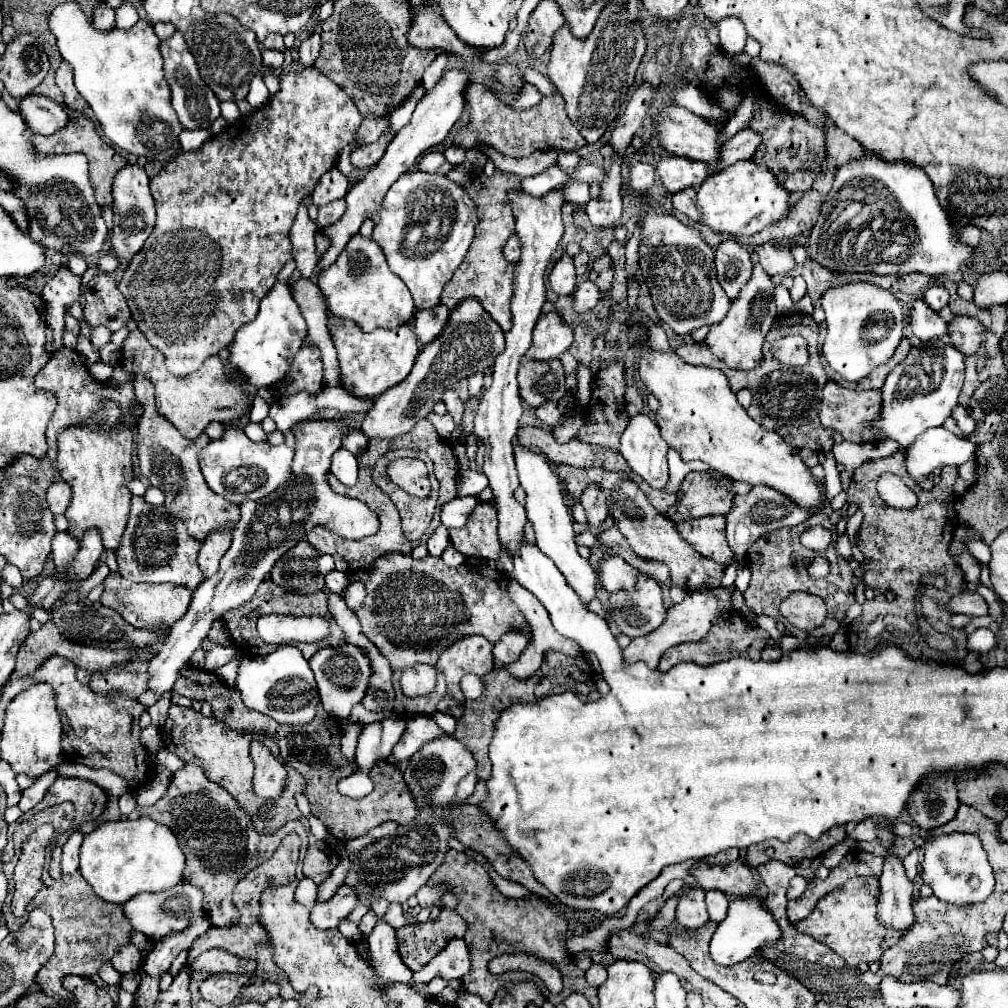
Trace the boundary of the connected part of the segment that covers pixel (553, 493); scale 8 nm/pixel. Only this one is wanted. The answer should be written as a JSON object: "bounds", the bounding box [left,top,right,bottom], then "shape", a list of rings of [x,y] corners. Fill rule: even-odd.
{"bounds":[514,445,596,605],"shape":[[[516,445],[514,451],[516,451],[516,467],[518,467],[520,485],[526,491],[526,513],[528,513],[528,519],[534,523],[534,531],[536,531],[536,545],[558,565],[568,585],[576,591],[580,601],[588,605],[596,597],[596,573],[590,561],[582,559],[578,553],[578,545],[574,541],[576,533],[572,527],[572,513],[564,503],[560,479],[552,471],[548,459],[542,457],[540,453],[524,449],[522,445]]]}

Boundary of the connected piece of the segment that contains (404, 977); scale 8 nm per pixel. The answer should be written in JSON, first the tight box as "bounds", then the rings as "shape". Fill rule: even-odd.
{"bounds":[368,901,416,989],"shape":[[[376,901],[372,905],[372,911],[380,917],[378,925],[374,927],[372,935],[368,937],[370,943],[370,967],[374,969],[374,987],[384,989],[392,983],[402,983],[412,989],[416,989],[416,983],[412,981],[412,971],[404,965],[398,953],[398,943],[396,943],[396,931],[382,919],[386,913],[388,903],[386,901]]]}

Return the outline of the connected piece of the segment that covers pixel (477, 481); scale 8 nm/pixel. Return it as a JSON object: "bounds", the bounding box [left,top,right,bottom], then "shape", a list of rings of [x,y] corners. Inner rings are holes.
{"bounds":[457,469,488,496],"shape":[[[474,469],[461,470],[457,484],[457,496],[475,496],[488,485],[488,479],[483,473]],[[464,483],[464,487],[462,487]]]}

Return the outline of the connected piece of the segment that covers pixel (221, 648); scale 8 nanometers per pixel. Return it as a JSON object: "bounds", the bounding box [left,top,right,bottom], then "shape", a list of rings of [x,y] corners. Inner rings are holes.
{"bounds":[200,637,238,669],"shape":[[[208,637],[202,641],[200,645],[206,653],[206,663],[208,665],[216,665],[216,667],[210,667],[210,669],[220,669],[224,667],[228,661],[232,661],[238,653],[238,649],[234,645],[218,645],[218,643],[212,643]]]}

